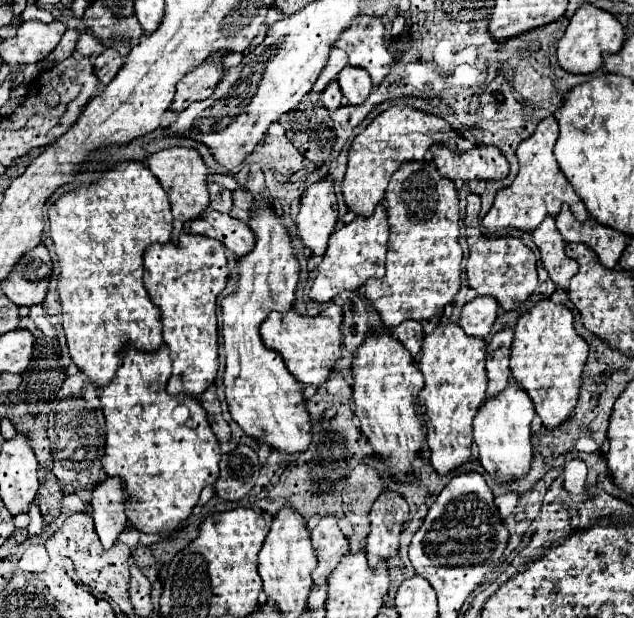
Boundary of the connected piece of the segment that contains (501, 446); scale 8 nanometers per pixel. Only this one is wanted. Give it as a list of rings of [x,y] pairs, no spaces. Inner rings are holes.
[[[511,379],[507,387],[487,397],[485,403],[479,407],[475,419],[473,419],[473,437],[479,447],[479,461],[485,467],[485,471],[499,483],[519,479],[523,473],[527,473],[531,463],[531,421],[533,421],[535,409],[531,403],[531,397],[525,393],[525,389]]]

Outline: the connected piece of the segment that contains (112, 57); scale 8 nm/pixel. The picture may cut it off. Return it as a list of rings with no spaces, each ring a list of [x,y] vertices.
[[[111,47],[111,49],[105,49],[101,55],[97,55],[93,59],[93,67],[95,67],[95,73],[97,73],[97,79],[107,85],[115,75],[117,71],[121,69],[123,65],[123,57]]]

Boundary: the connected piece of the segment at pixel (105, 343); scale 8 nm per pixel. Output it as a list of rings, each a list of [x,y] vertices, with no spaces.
[[[119,161],[115,165],[111,165],[107,171],[101,173],[101,179],[87,185],[81,185],[75,191],[67,191],[63,193],[57,201],[53,201],[49,205],[49,235],[53,239],[55,245],[55,253],[59,257],[59,277],[57,277],[57,291],[61,297],[61,319],[63,319],[63,329],[65,329],[65,337],[67,337],[67,347],[69,347],[69,355],[73,359],[73,363],[87,375],[87,379],[101,387],[107,385],[107,381],[111,381],[111,375],[115,375],[117,367],[119,367],[119,357],[125,351],[125,347],[129,343],[135,343],[139,349],[143,351],[155,351],[159,345],[163,345],[163,337],[161,337],[161,311],[157,309],[157,305],[151,301],[151,297],[147,295],[147,289],[143,285],[143,251],[151,245],[151,243],[167,243],[171,239],[171,209],[169,209],[169,199],[167,193],[163,191],[163,187],[159,185],[159,181],[153,177],[151,169],[147,165],[143,165],[141,161]]]

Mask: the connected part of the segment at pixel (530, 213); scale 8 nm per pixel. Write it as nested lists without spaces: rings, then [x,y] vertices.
[[[551,115],[547,119],[541,119],[535,133],[519,143],[519,147],[517,147],[519,173],[509,187],[497,191],[493,207],[483,217],[483,225],[489,233],[495,233],[501,227],[531,231],[545,219],[545,215],[557,215],[561,211],[563,203],[569,203],[573,215],[579,221],[585,221],[589,217],[581,197],[575,193],[575,189],[571,187],[571,183],[567,181],[567,177],[563,175],[563,171],[559,169],[559,165],[555,161],[553,145],[557,141],[557,135],[559,135],[557,119]]]

